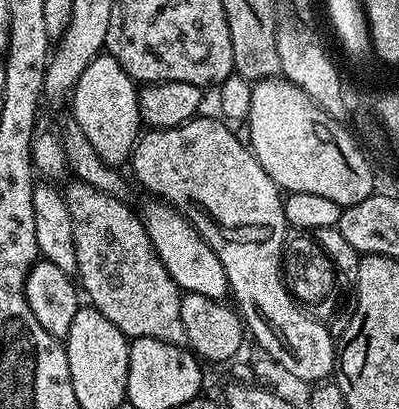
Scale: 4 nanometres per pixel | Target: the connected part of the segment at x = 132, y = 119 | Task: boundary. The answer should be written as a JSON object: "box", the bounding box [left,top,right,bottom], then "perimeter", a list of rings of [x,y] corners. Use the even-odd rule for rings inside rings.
{"box":[69,53,141,168],"perimeter":[[[100,53],[81,72],[75,93],[69,99],[73,121],[85,132],[89,144],[99,153],[99,161],[116,168],[122,167],[130,159],[131,152],[141,134],[139,120],[139,90],[135,79],[129,77],[125,68],[117,64],[112,54]]]}

